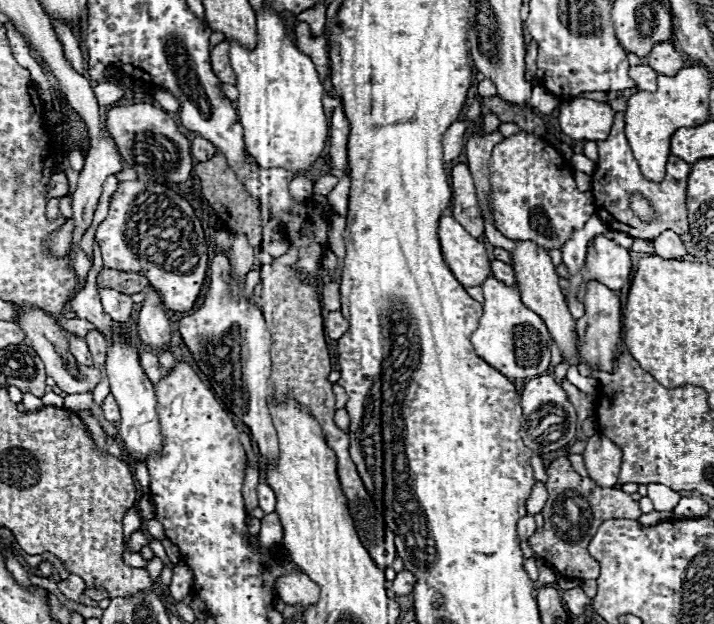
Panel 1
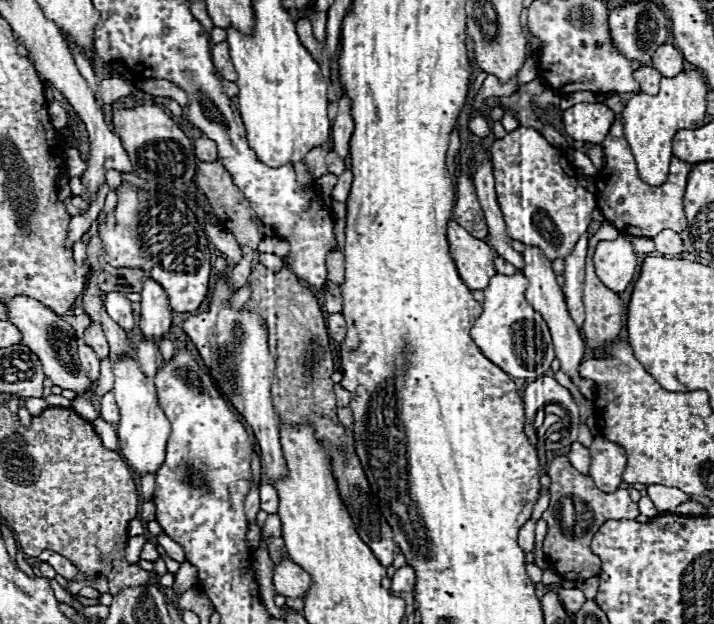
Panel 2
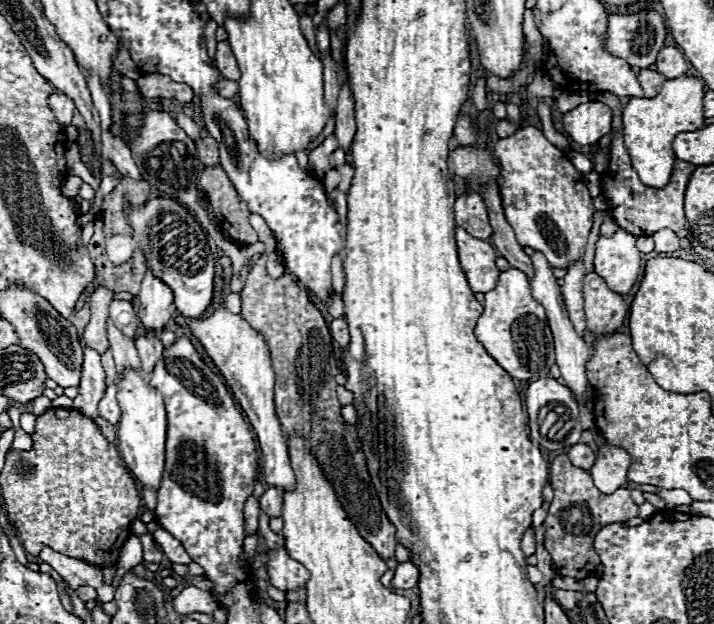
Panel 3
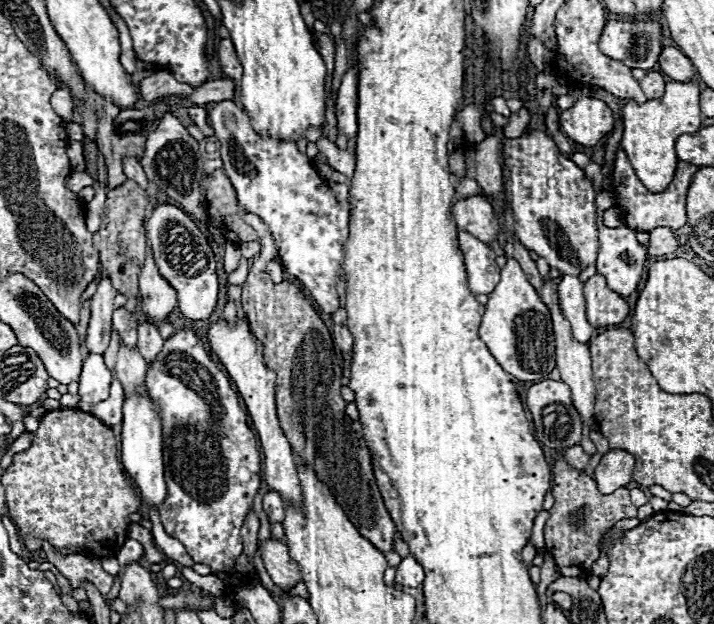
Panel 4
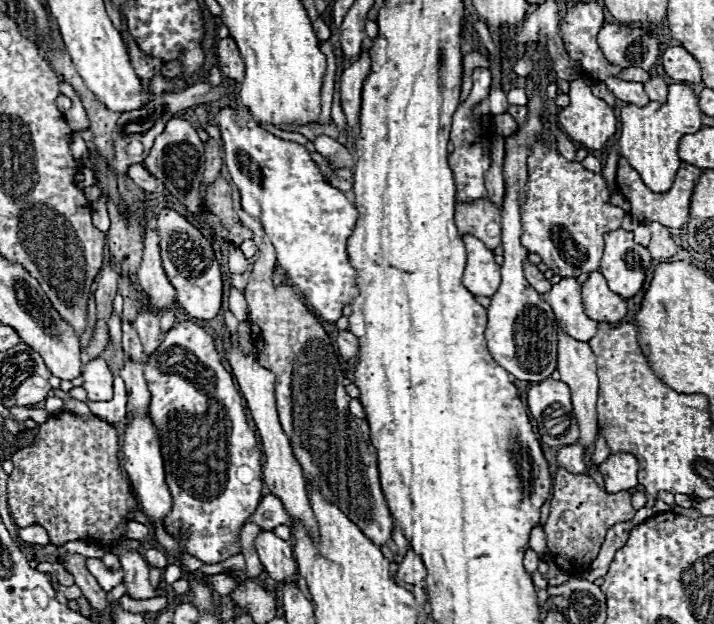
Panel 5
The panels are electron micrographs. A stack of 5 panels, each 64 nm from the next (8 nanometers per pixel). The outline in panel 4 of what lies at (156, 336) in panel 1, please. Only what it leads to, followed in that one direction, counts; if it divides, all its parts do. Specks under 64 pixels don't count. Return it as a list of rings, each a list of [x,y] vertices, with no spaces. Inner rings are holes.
[[[146,250],[146,262],[140,274],[140,314],[152,324],[160,326],[168,314],[176,308],[174,288],[160,276],[152,250]]]

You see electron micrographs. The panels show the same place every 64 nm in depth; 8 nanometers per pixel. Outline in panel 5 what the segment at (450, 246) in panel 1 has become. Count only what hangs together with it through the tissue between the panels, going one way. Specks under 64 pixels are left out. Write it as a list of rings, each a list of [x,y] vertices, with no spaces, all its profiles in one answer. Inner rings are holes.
[[[462,236],[468,264],[464,270],[464,286],[474,296],[492,296],[500,286],[500,266],[494,262],[494,252],[474,236]]]

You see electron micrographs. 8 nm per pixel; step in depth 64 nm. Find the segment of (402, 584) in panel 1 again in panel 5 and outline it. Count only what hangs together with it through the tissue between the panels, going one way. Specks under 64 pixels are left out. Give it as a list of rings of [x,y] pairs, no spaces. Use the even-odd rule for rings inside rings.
[[[408,550],[408,554],[404,556],[400,568],[398,568],[398,574],[396,574],[398,580],[406,582],[406,584],[418,584],[420,580],[426,578],[426,568],[420,560],[418,554],[414,554],[412,550]]]

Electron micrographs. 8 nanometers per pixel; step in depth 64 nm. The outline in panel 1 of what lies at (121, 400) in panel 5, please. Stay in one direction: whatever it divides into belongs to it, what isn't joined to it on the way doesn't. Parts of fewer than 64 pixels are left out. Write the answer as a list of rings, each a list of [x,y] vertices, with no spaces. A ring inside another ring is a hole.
[[[108,394],[108,396],[104,398],[102,410],[104,410],[106,420],[110,420],[110,422],[118,422],[118,420],[120,420],[120,410],[118,410],[118,404],[116,404],[116,400],[114,400],[112,394]]]

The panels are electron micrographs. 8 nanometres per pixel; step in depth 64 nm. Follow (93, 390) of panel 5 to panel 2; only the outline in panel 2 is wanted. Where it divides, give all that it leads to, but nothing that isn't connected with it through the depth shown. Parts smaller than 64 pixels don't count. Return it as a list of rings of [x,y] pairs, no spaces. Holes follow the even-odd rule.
[[[78,340],[78,358],[80,358],[82,368],[90,374],[90,378],[98,380],[98,376],[100,376],[100,360],[94,354],[94,350],[90,346],[86,346],[82,340]],[[84,398],[76,400],[76,402],[72,404],[72,410],[78,412],[84,420],[96,420],[96,418],[98,418],[98,412],[94,410],[94,406],[92,406],[88,400],[84,400]]]

